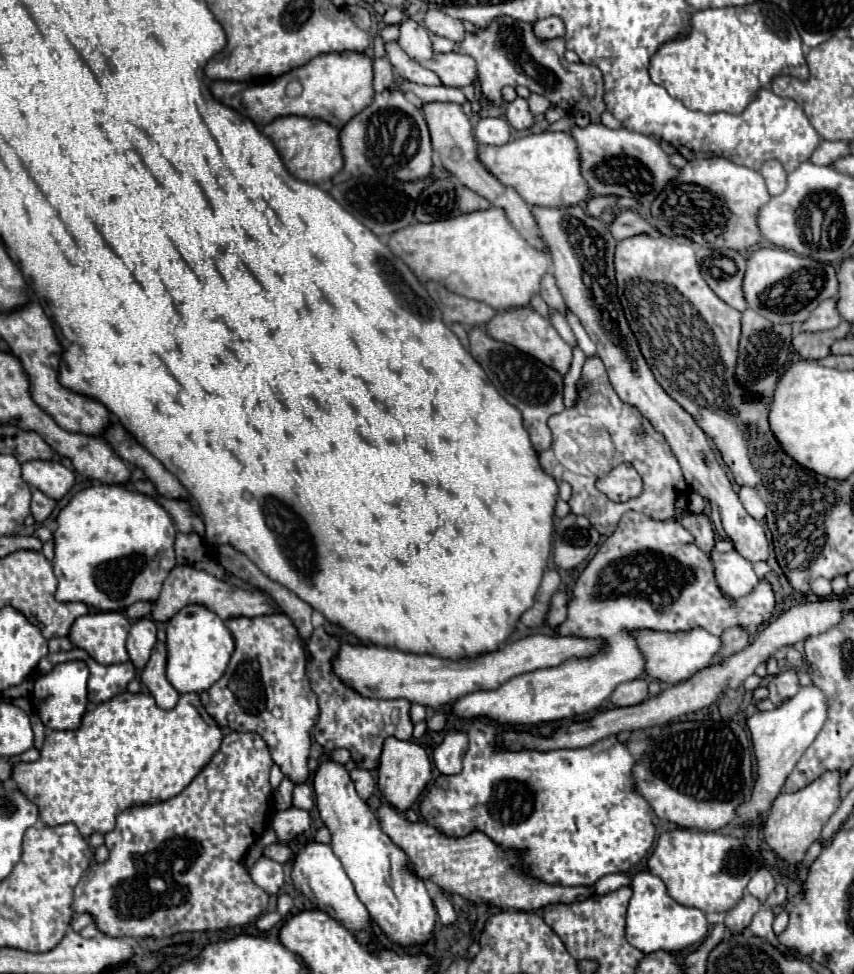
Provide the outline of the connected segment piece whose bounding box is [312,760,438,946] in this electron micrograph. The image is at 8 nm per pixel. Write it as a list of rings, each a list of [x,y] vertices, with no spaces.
[[[332,760],[322,762],[314,774],[312,786],[320,818],[332,834],[330,846],[336,858],[344,864],[346,874],[356,886],[358,898],[368,908],[384,936],[398,946],[420,946],[432,940],[438,918],[432,898],[424,888],[424,882],[408,870],[406,854],[392,844],[392,840],[382,832],[376,814],[356,794],[346,768]]]

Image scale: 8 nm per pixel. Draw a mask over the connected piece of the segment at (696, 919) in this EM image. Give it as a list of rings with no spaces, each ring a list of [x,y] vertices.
[[[640,872],[632,878],[630,888],[632,888],[632,898],[630,898],[628,916],[626,916],[626,940],[640,952],[644,954],[650,954],[656,950],[680,952],[706,938],[708,934],[706,914],[698,908],[688,908],[674,902],[668,896],[666,886],[660,878],[652,876],[650,872]]]

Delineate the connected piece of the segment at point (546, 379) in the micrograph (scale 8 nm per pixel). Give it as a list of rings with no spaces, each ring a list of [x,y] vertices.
[[[474,328],[468,332],[470,336],[470,354],[474,360],[484,368],[490,382],[496,386],[496,390],[512,404],[516,406],[524,416],[524,426],[530,432],[530,440],[538,452],[544,452],[552,444],[552,434],[546,426],[546,420],[564,410],[562,402],[562,390],[564,390],[564,378],[554,368],[548,368],[544,364],[534,362],[532,358],[524,356],[520,350],[516,350],[510,344],[498,342],[490,338],[482,328]]]

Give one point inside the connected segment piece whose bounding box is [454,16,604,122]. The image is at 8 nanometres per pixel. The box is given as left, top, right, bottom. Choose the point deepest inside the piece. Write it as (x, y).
(507, 53)

